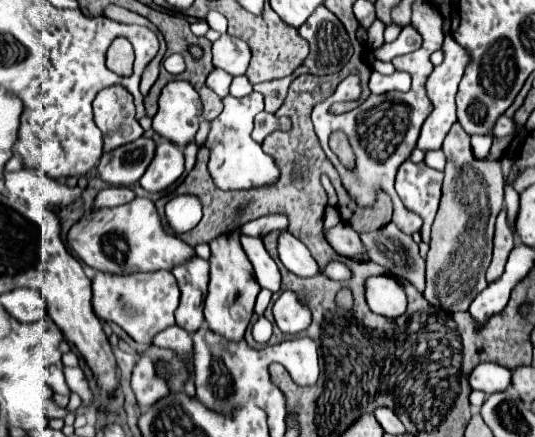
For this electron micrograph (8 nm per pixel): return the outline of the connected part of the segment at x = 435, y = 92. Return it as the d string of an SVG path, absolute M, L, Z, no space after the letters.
M446 36L444 40L444 46L442 46L442 52L444 52L444 62L440 66L434 68L434 72L428 76L426 80L426 94L434 106L434 110L430 112L430 116L426 118L424 126L422 126L422 132L420 132L417 148L422 151L439 150L442 147L442 142L450 130L450 126L456 122L456 104L454 104L454 96L458 92L458 84L460 84L460 78L464 74L464 68L466 64L470 62L470 54L452 38L452 36Z

